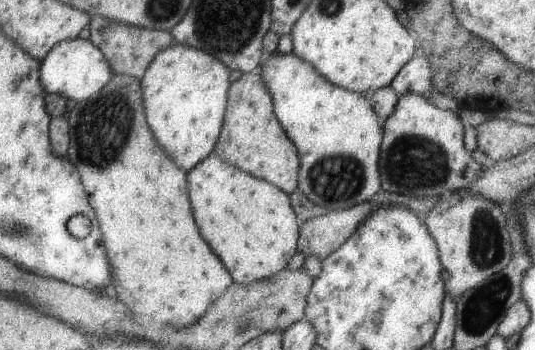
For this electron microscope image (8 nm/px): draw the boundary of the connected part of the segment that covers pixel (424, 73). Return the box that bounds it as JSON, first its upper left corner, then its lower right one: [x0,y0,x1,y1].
[389,57,433,94]

